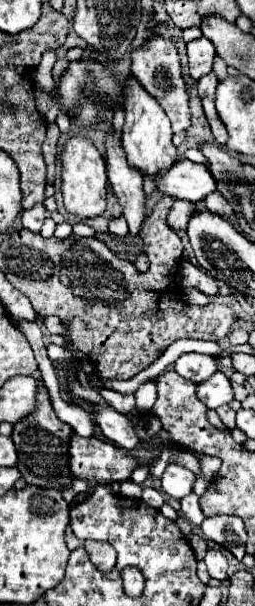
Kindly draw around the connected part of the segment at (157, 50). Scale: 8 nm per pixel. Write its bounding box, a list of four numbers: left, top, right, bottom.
[132,35,190,133]

